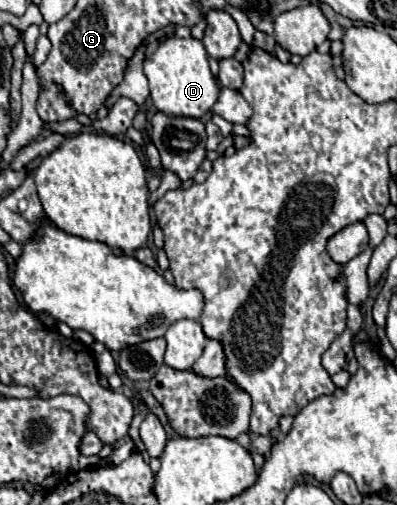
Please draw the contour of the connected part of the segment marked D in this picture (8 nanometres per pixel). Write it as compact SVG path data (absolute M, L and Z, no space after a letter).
M169 37L167 41L163 41L157 51L145 61L143 73L149 81L153 105L167 115L199 119L207 111L211 111L211 107L215 105L215 97L219 95L219 85L215 83L209 69L207 51L203 43L193 37Z

